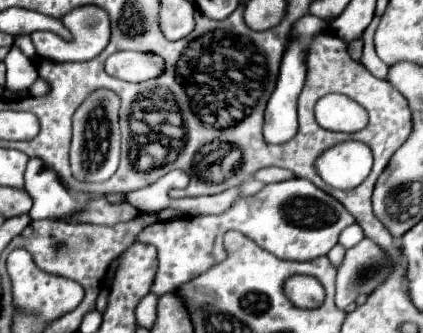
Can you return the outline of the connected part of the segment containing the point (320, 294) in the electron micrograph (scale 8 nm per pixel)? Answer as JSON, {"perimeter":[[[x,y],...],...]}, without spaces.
{"perimeter":[[[293,276],[285,282],[285,294],[299,308],[317,308],[325,298],[323,286],[311,276]]]}

